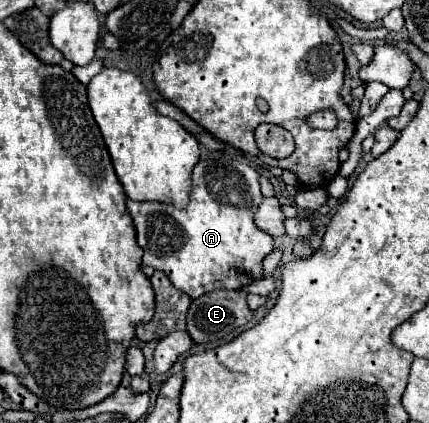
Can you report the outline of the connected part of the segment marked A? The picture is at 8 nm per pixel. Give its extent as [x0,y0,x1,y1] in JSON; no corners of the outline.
[127,159,273,299]

